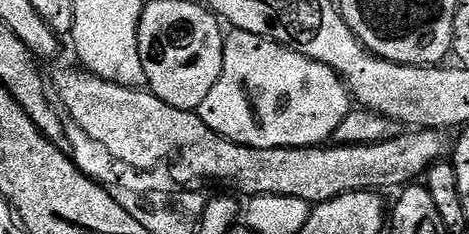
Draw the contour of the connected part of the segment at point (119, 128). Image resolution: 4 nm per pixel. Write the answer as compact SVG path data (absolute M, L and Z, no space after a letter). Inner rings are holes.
M84 68L77 70L57 70L51 78L51 90L65 105L64 113L90 138L98 142L113 158L118 158L125 166L134 166L137 170L165 170L171 181L181 188L197 188L200 182L218 182L221 186L230 186L238 195L256 196L295 196L299 200L316 204L349 194L353 190L376 191L377 186L397 186L404 188L416 183L434 163L440 163L446 157L446 135L440 130L414 129L403 132L395 140L366 146L338 146L336 144L320 146L300 146L299 148L251 148L240 146L223 136L219 136L207 124L203 124L200 113L191 110L171 108L159 100L148 89L120 86L90 74Z

